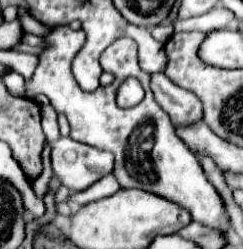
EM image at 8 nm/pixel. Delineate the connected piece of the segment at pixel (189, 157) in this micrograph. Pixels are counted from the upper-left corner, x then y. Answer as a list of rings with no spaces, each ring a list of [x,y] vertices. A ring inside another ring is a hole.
[[[57,26],[45,40],[47,46],[41,54],[37,70],[31,80],[25,80],[25,96],[35,98],[39,94],[45,94],[51,100],[51,106],[59,114],[67,116],[73,140],[115,154],[113,174],[117,176],[121,188],[143,188],[159,196],[167,196],[167,200],[175,200],[183,208],[187,208],[193,220],[213,228],[225,228],[223,202],[219,200],[215,188],[211,188],[211,182],[207,182],[207,176],[197,156],[177,136],[167,112],[155,102],[153,92],[149,88],[151,74],[143,72],[137,62],[135,40],[119,38],[107,48],[107,52],[103,52],[103,68],[105,72],[115,74],[115,80],[109,86],[97,88],[95,92],[81,90],[71,72],[71,62],[85,44],[85,32],[75,32],[69,26]],[[127,76],[135,76],[141,80],[145,88],[145,98],[133,108],[119,108],[115,104],[115,92]]]

